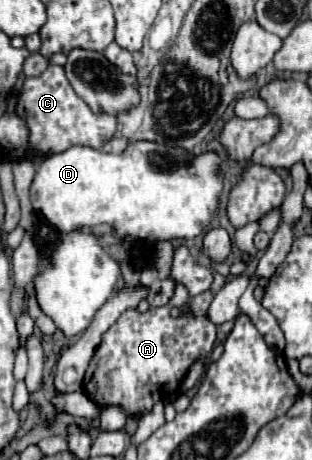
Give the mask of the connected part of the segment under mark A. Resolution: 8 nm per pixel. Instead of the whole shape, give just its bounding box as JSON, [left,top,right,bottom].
[83,283,217,417]

